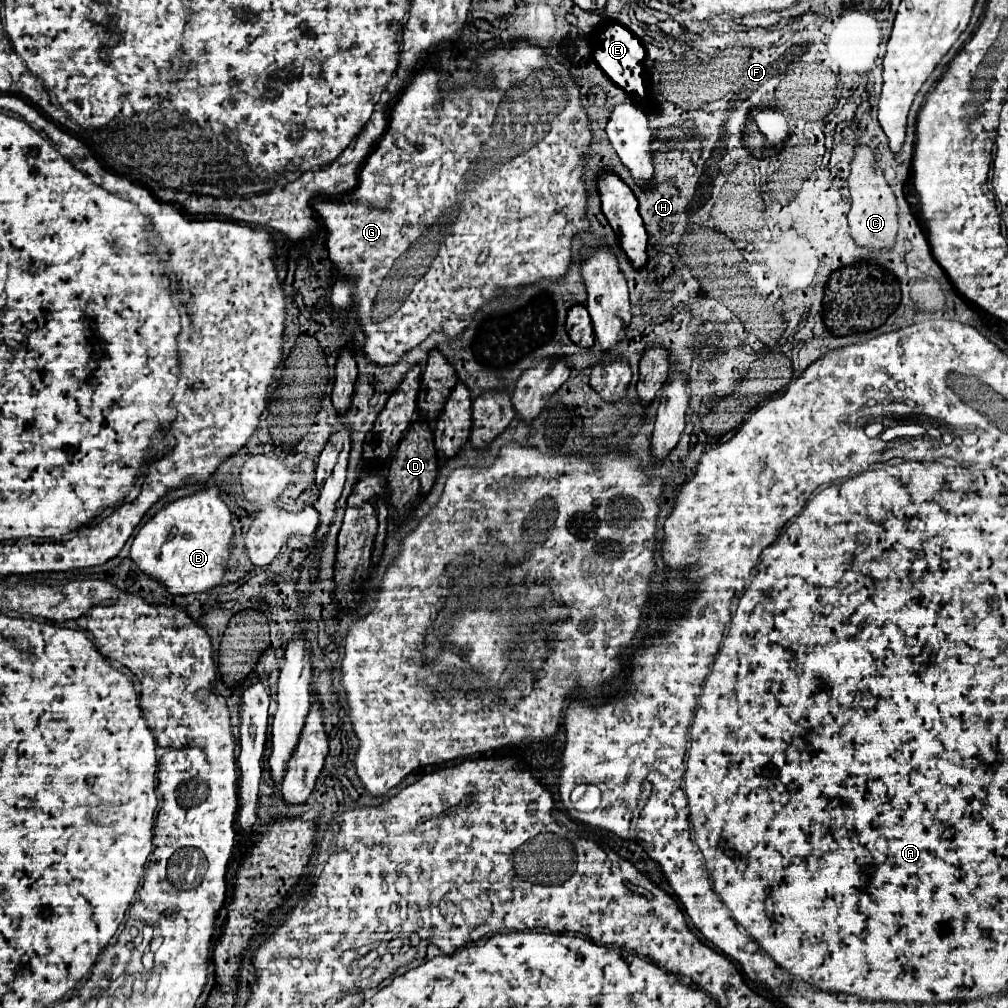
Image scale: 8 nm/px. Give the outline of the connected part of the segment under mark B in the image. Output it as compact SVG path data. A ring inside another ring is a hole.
M213 484L203 492L167 502L133 538L131 560L149 576L161 580L171 594L207 592L223 582L233 526L231 512Z

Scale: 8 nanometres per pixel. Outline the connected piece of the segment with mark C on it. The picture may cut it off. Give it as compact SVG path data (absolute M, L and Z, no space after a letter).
M867 144L855 146L855 154L851 160L851 174L847 178L849 194L851 194L851 210L849 210L849 226L851 236L861 246L873 248L891 248L897 236L897 202L891 186L883 176L879 162L875 160L873 150Z

